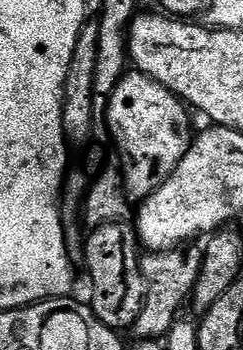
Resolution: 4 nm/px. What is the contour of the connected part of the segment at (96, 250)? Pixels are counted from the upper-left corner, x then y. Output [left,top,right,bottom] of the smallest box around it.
[83,221,138,331]

